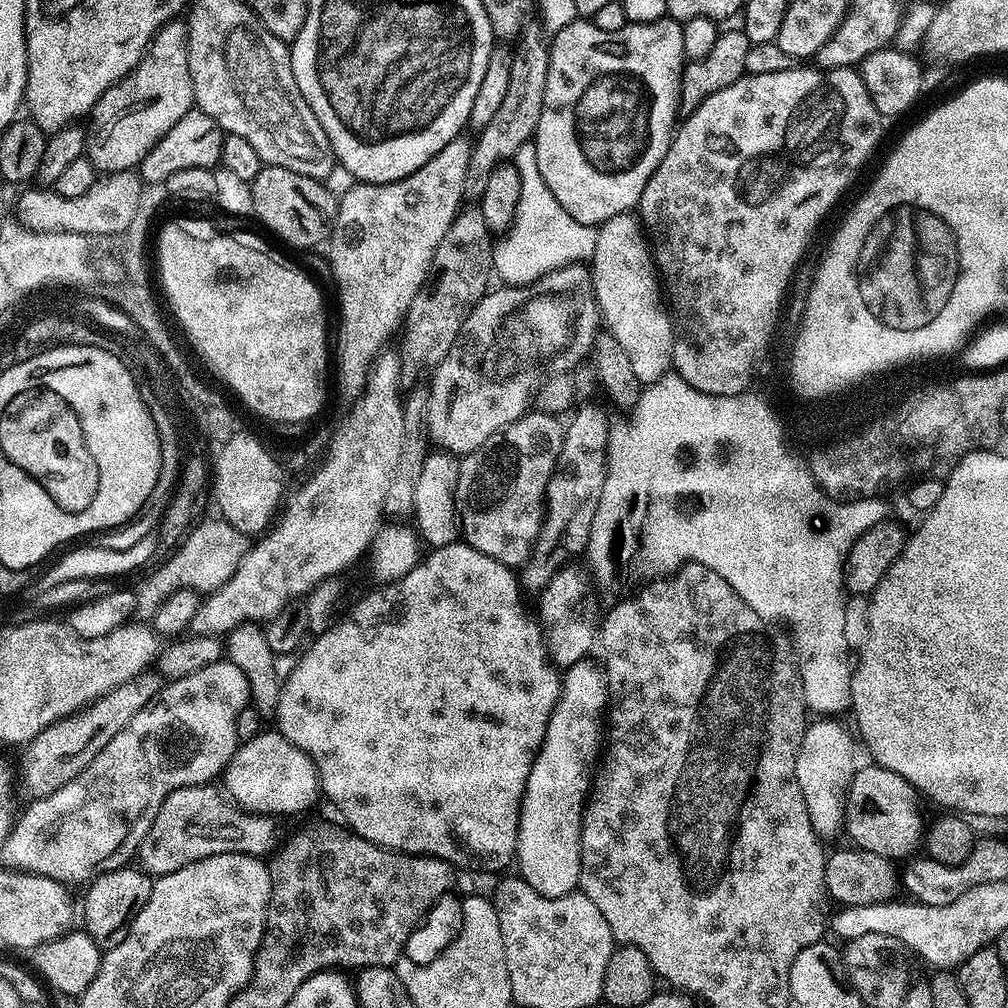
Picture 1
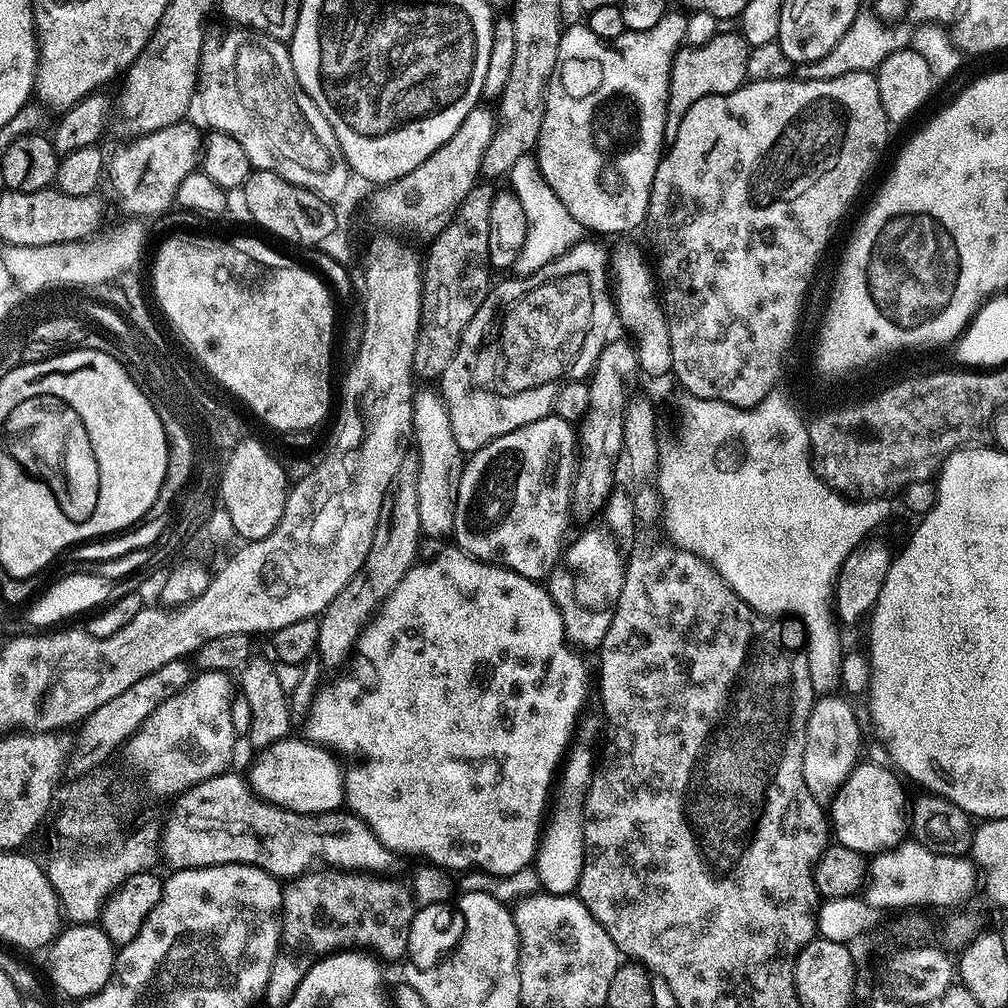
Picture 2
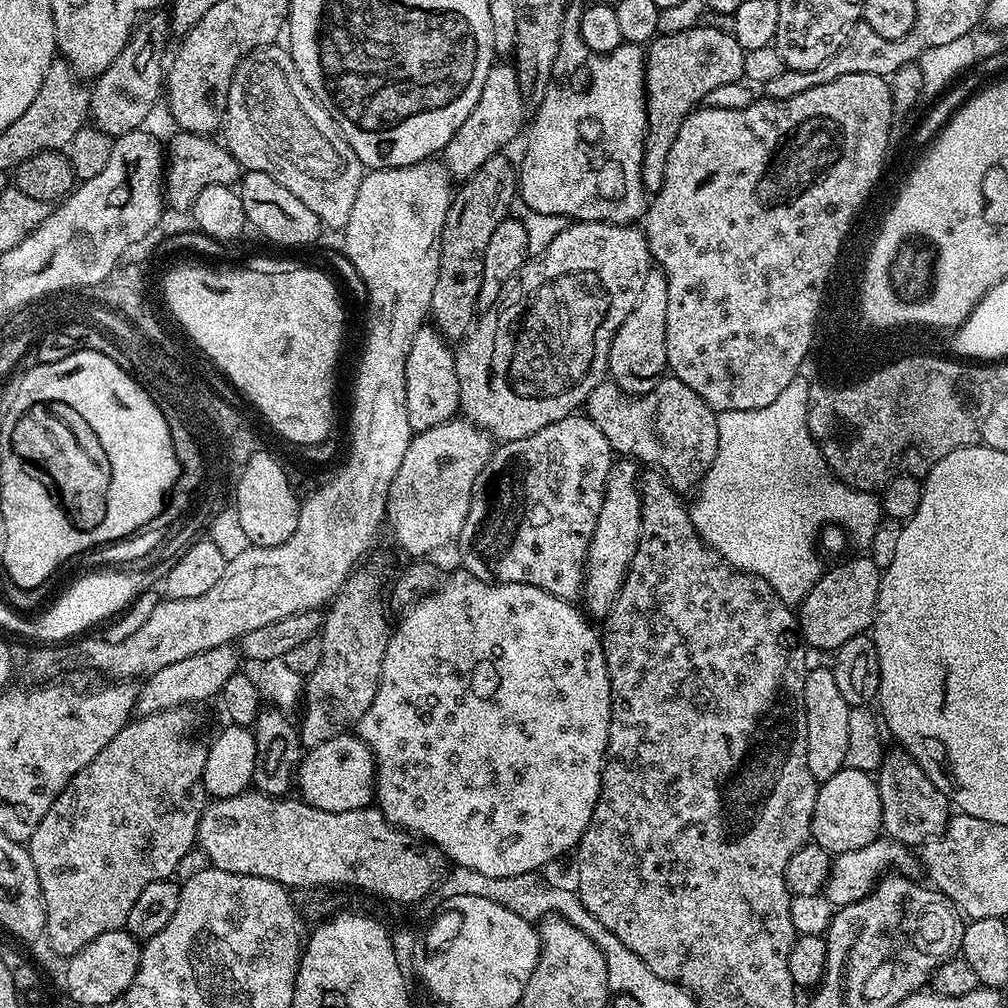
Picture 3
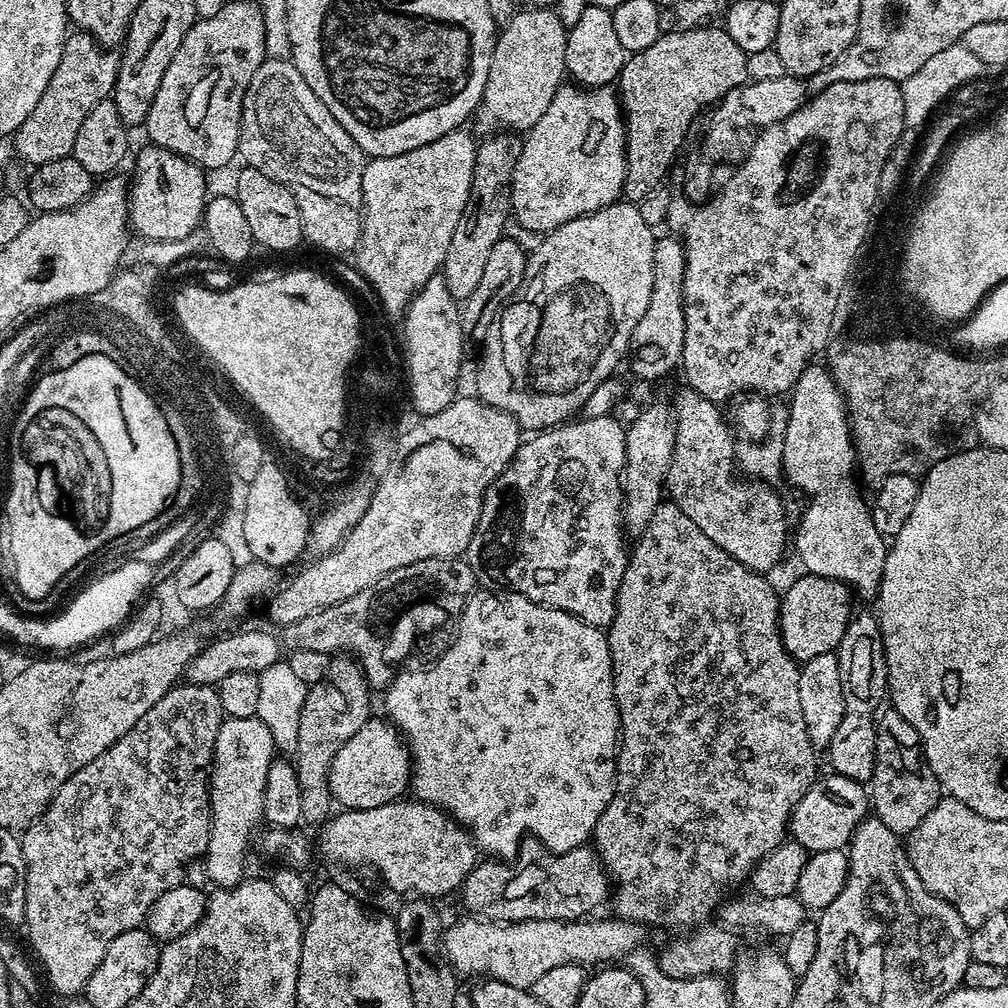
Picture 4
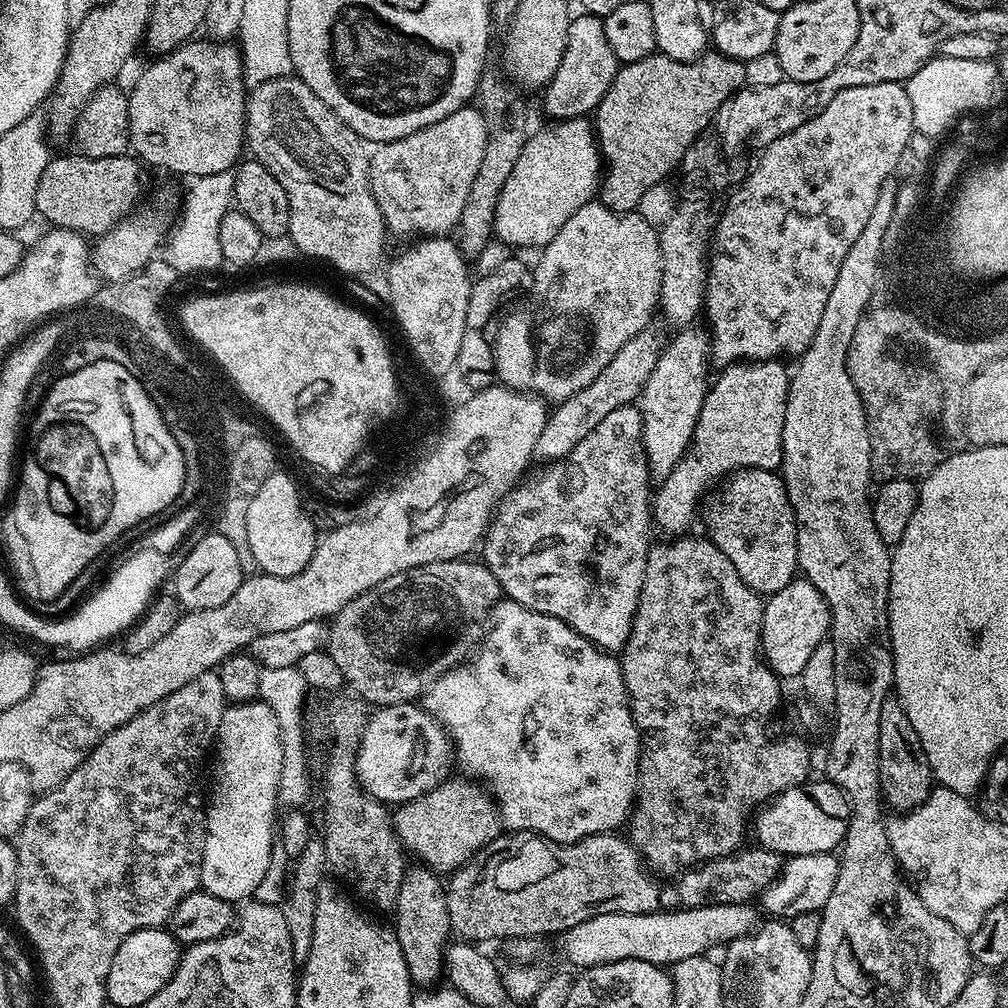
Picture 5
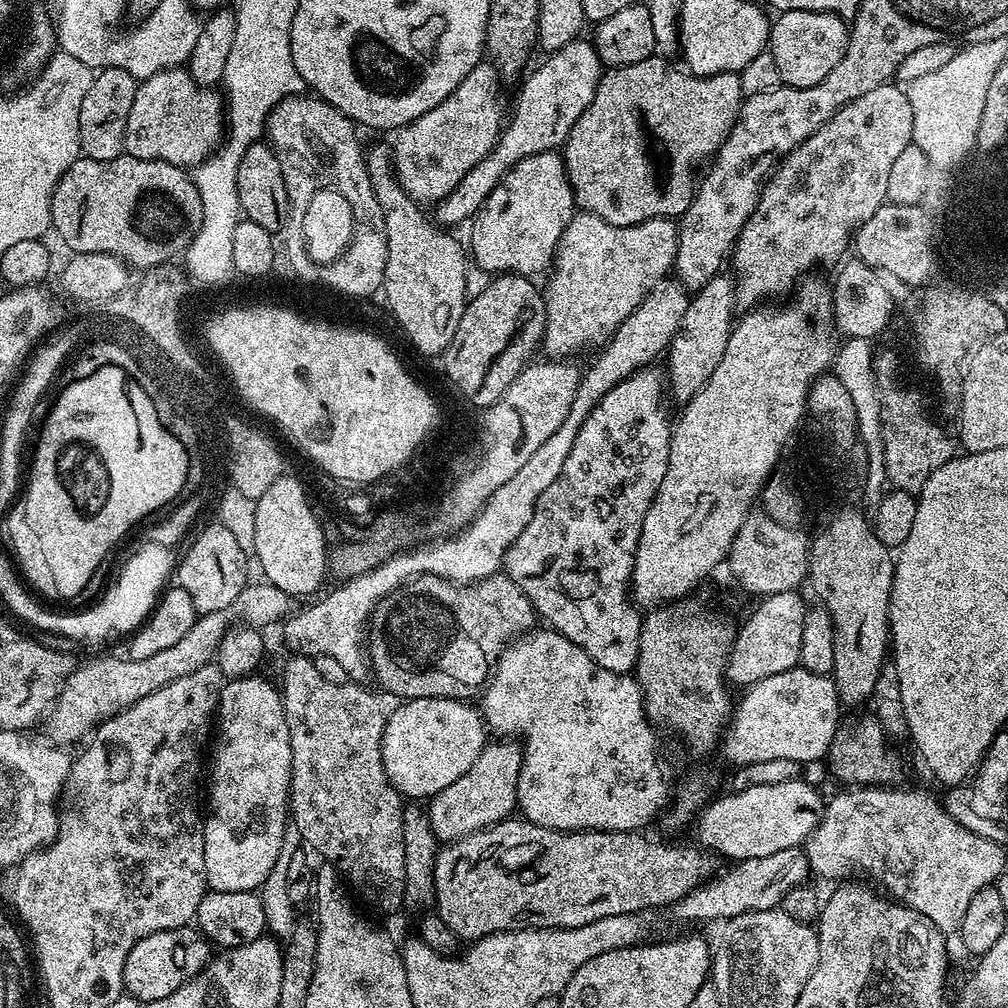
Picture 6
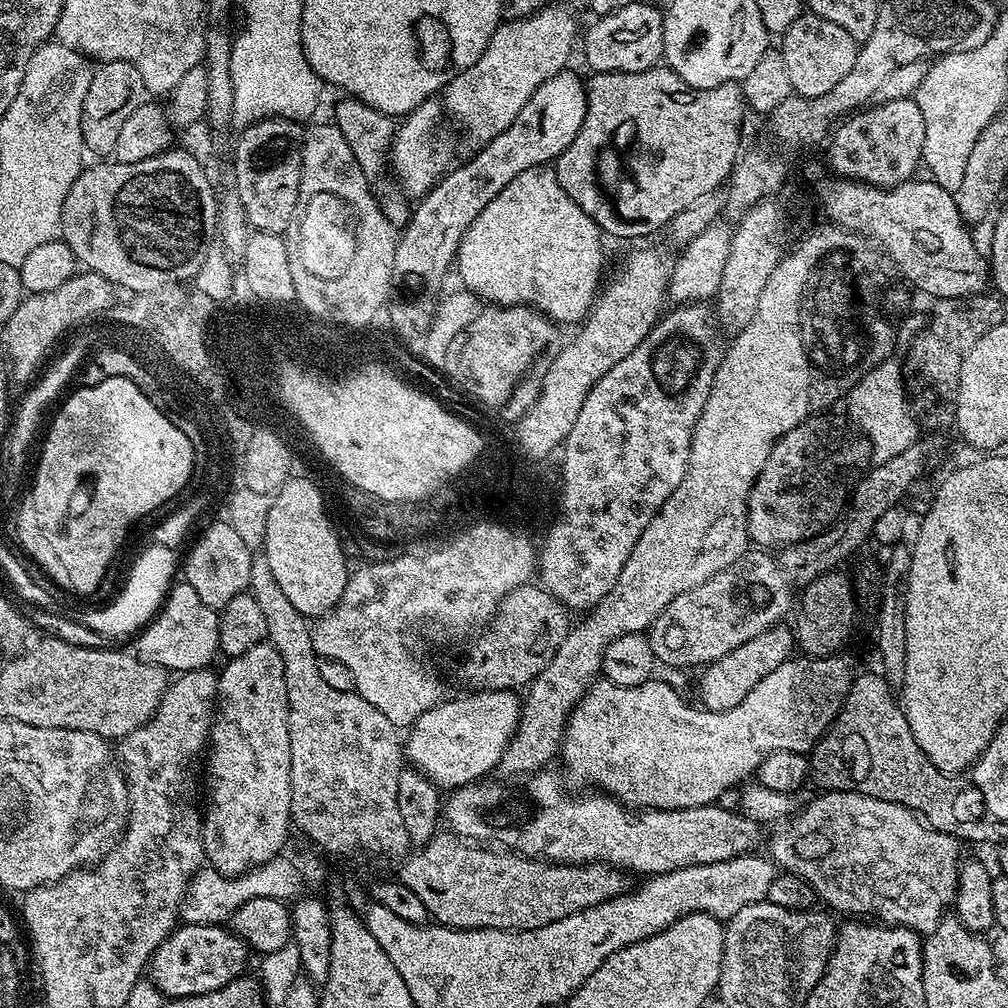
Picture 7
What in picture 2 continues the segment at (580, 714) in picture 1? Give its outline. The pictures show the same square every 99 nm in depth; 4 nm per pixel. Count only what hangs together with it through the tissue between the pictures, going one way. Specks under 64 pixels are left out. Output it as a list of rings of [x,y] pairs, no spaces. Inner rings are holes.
[[[573,747],[567,753],[562,764],[562,780],[568,789],[564,792],[562,808],[555,818],[543,831],[540,845],[536,848],[534,867],[540,887],[543,891],[559,896],[570,896],[575,893],[578,882],[582,878],[582,862],[584,861],[584,821],[582,809],[584,807],[584,793],[588,790],[588,783],[592,781],[594,756],[584,748]]]

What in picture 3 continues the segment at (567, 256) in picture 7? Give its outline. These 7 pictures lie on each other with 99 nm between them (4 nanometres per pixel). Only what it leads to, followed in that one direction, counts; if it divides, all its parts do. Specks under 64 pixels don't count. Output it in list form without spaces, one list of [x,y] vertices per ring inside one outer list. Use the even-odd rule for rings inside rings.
[[[564,30],[560,35],[557,58],[553,64],[548,89],[536,108],[536,117],[531,117],[526,128],[528,145],[524,148],[524,157],[518,160],[518,196],[523,207],[534,210],[543,216],[562,216],[576,222],[602,220],[609,224],[631,225],[639,221],[646,211],[646,193],[642,182],[642,158],[644,157],[644,135],[648,129],[648,107],[644,96],[644,57],[645,49],[638,44],[622,43],[613,52],[595,52],[582,42],[579,31]]]

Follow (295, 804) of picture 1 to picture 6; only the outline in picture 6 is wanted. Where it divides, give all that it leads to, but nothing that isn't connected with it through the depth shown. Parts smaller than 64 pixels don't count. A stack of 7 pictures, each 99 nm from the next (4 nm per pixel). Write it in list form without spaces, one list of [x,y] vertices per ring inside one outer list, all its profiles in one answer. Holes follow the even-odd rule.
[[[414,698],[397,705],[384,722],[382,766],[401,797],[420,802],[423,796],[437,796],[474,766],[486,743],[486,725],[479,707],[462,700]]]

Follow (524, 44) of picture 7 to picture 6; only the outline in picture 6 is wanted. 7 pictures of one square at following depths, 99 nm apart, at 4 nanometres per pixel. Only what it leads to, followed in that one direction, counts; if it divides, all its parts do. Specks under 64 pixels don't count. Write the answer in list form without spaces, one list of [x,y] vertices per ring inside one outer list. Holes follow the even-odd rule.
[[[478,63],[474,66],[474,70],[470,70],[470,74],[466,74],[466,78],[462,78],[462,82],[458,82],[450,98],[438,102],[434,110],[426,110],[422,118],[404,125],[395,133],[396,144],[391,145],[391,150],[396,177],[406,190],[406,194],[410,194],[410,198],[416,200],[417,204],[432,206],[442,198],[446,198],[446,194],[450,194],[458,186],[458,182],[462,182],[462,178],[466,178],[466,174],[470,174],[470,170],[474,170],[474,166],[482,162],[484,155],[490,152],[500,139],[502,131],[500,87],[502,84],[498,79],[495,63]]]

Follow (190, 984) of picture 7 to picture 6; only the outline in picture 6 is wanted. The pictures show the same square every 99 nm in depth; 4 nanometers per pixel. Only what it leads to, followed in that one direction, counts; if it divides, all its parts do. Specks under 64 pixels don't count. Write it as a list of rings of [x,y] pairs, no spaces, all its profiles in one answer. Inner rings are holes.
[[[195,926],[162,930],[158,934],[150,934],[142,938],[130,950],[124,967],[124,992],[147,1006],[158,998],[166,998],[174,994],[190,978],[194,978],[208,965],[214,955],[213,945]]]

